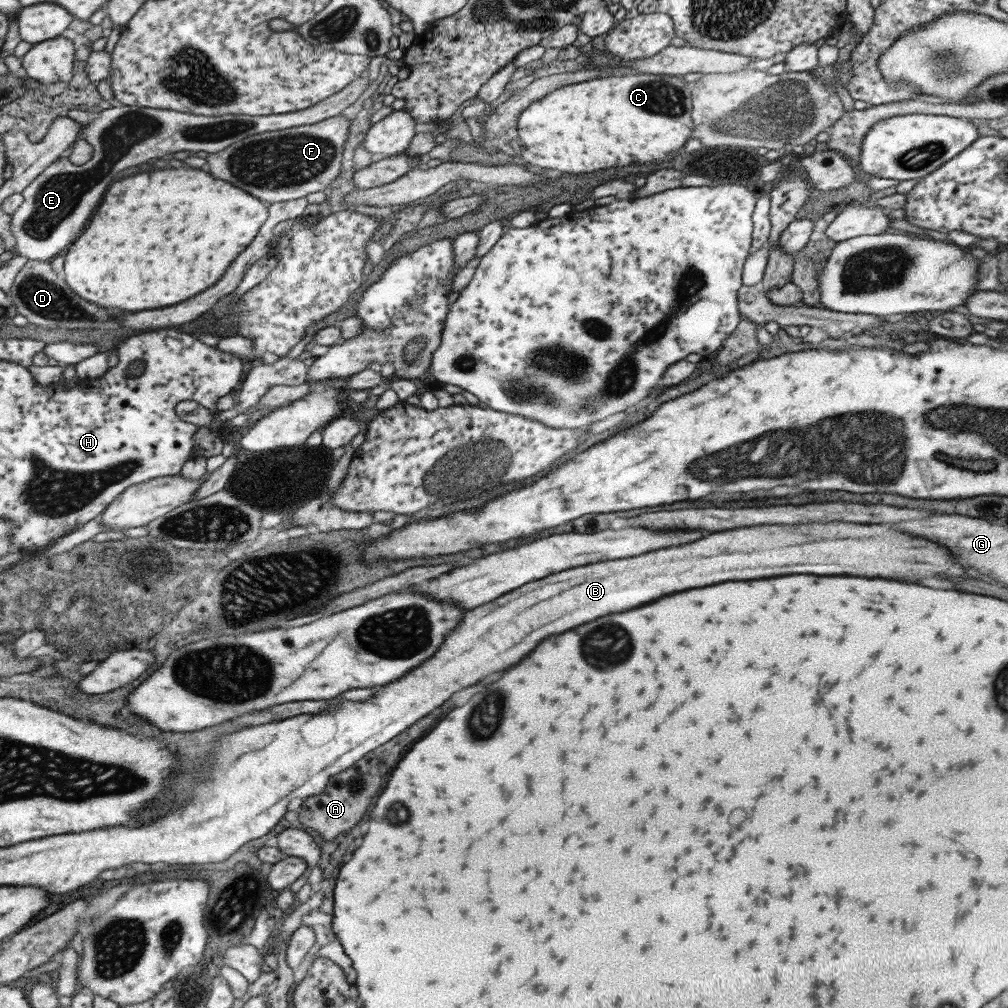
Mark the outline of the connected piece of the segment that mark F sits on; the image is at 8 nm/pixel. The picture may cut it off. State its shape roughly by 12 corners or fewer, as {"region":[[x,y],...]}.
{"region":[[349,122],[246,136],[205,172],[266,205],[337,178]]}

